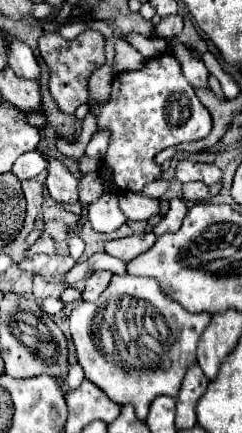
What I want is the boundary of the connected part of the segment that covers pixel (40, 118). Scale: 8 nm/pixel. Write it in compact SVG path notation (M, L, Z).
M43 109L39 113L29 113L29 111L23 111L23 113L25 113L25 119L29 121L29 125L35 125L37 129L43 129L47 125L47 115Z

